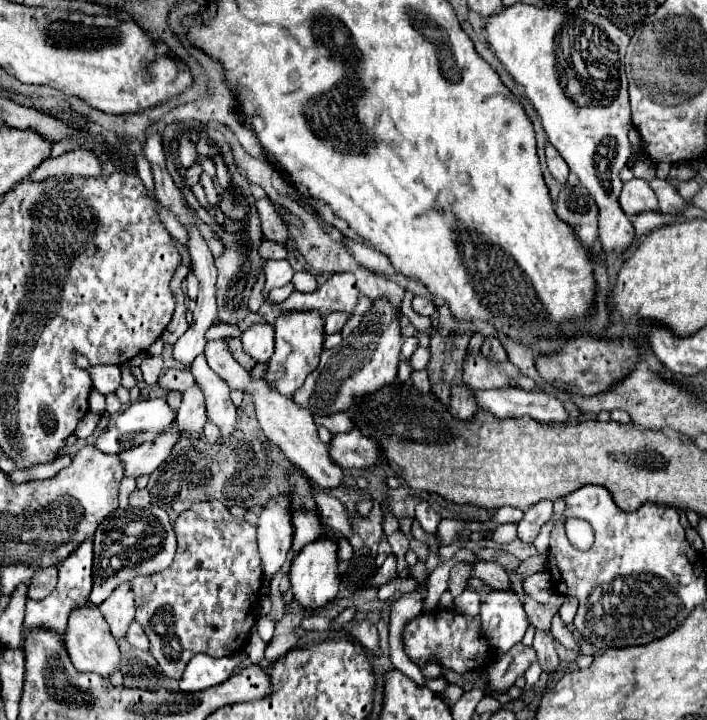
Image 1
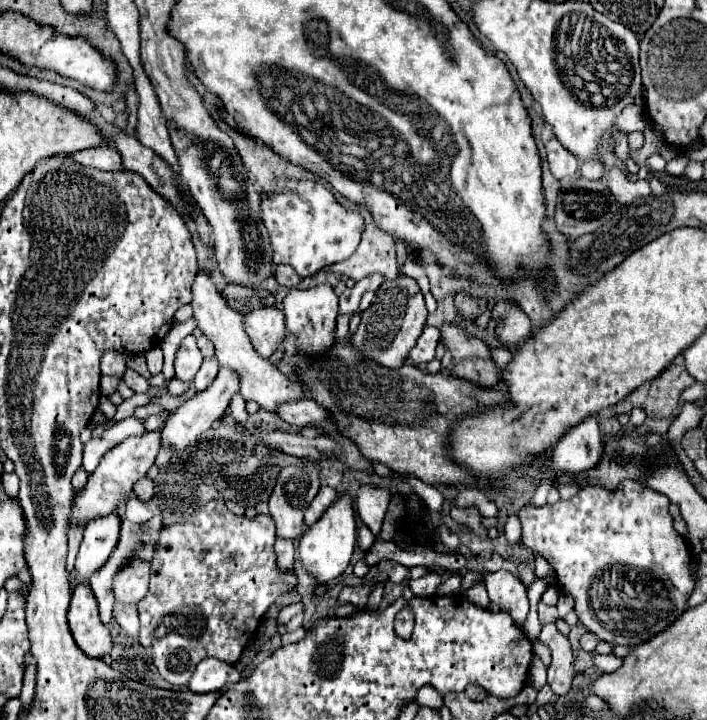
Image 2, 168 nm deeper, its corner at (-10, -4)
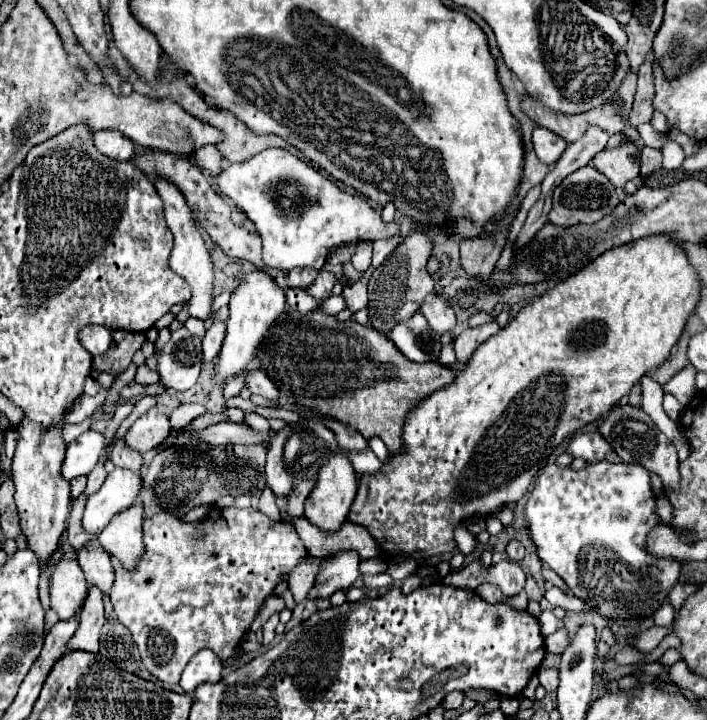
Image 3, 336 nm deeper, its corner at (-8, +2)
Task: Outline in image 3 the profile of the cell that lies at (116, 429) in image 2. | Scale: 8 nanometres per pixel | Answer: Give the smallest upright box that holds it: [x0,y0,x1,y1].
[65,430,105,480]

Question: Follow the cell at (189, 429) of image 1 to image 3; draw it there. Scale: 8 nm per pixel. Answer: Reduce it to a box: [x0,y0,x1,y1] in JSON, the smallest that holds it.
[203,322,225,362]

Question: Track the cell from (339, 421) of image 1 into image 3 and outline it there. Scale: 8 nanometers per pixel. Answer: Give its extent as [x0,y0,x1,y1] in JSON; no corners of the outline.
[247,372,279,402]

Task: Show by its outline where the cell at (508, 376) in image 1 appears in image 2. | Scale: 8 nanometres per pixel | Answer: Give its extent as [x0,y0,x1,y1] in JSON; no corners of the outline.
[441,322,489,362]

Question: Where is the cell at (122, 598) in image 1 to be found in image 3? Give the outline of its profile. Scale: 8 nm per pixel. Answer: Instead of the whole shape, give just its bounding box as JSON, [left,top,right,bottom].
[99,506,145,572]

